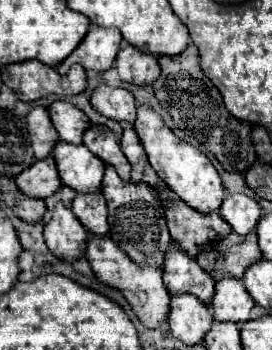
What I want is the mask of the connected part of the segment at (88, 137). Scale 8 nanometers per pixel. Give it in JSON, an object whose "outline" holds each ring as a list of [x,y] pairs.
{"outline":[[[92,124],[88,128],[88,132],[84,134],[84,146],[98,156],[100,160],[104,160],[104,164],[114,166],[114,170],[118,172],[118,176],[128,182],[130,180],[130,162],[126,160],[116,136],[112,130],[108,130],[106,126],[100,124]]]}

